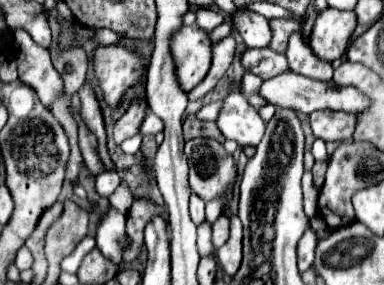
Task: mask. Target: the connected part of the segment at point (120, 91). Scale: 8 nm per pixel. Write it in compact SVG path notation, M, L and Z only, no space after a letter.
M122 44L100 46L94 50L94 76L102 90L102 98L110 108L122 104L124 92L138 84L146 66L142 56Z

